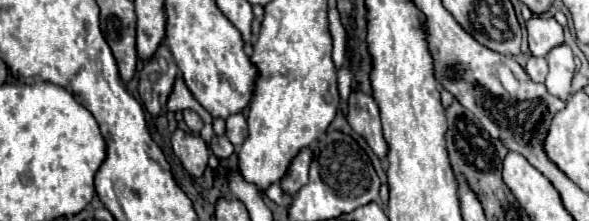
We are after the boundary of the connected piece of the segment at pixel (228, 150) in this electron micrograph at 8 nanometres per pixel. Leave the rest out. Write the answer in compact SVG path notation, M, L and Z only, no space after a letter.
M215 136L211 142L211 150L217 158L227 158L233 154L233 144L227 140L227 136Z

